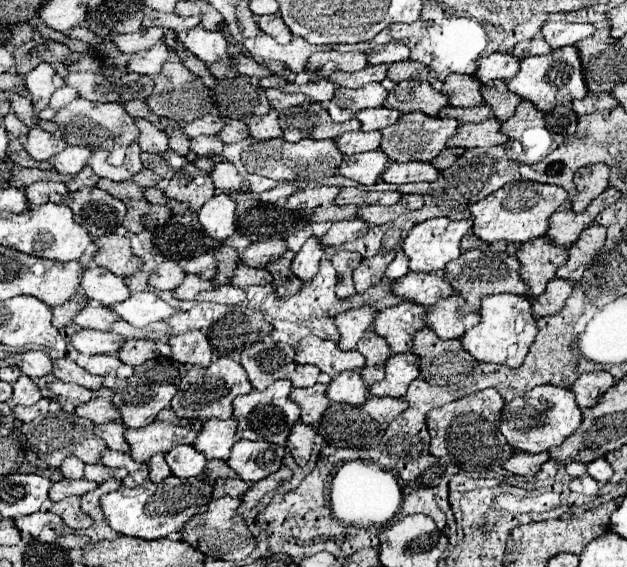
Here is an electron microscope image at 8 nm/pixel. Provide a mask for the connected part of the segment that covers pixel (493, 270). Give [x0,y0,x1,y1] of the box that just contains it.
[446,250,530,312]

